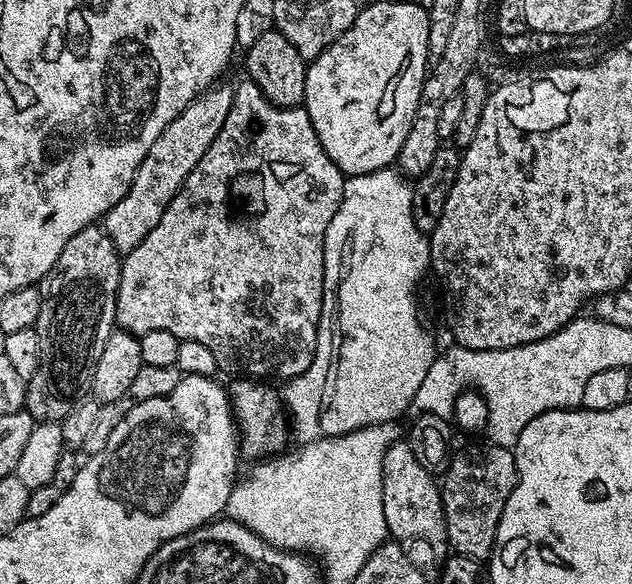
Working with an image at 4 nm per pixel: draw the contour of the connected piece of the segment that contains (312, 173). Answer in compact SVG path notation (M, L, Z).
M244 80L240 87L237 85L232 91L230 116L226 116L222 132L214 136L214 144L206 148L206 156L202 156L194 172L186 176L182 188L174 200L170 200L166 212L162 212L162 220L158 220L154 232L150 232L150 236L146 236L138 248L123 255L116 297L116 326L137 336L146 332L174 332L181 342L198 341L210 348L221 371L240 370L236 372L253 380L291 380L306 372L314 360L324 303L324 237L326 228L330 228L330 220L334 220L334 212L338 212L340 207L345 181L346 175L332 163L330 156L326 156L303 105L282 108L270 104L270 100L266 100L266 96L251 80Z

